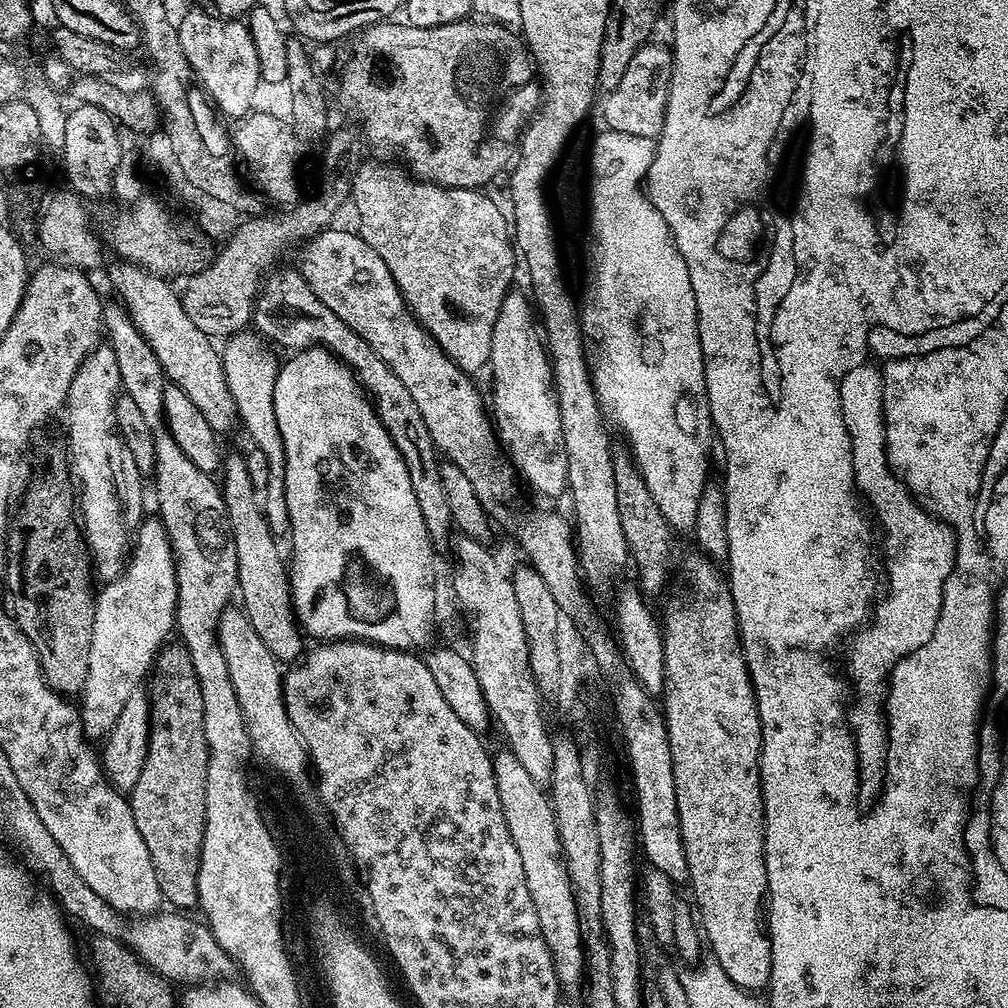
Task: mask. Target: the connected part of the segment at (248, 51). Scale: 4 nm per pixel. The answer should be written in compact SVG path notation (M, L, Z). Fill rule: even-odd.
M196 8L178 20L182 50L195 79L200 79L201 86L212 95L213 102L226 115L243 118L253 111L252 99L256 96L256 87L262 84L254 38L243 19L208 12Z

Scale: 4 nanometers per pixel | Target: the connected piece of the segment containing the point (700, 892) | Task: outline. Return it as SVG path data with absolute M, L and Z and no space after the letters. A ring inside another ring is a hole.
M697 555L684 564L684 576L692 591L692 608L676 604L664 618L662 616L664 725L668 727L674 762L680 833L688 855L688 880L700 907L698 916L707 947L708 944L712 947L711 955L739 988L760 990L767 985L772 969L772 941L762 927L766 916L768 879L764 861L764 795L760 789L760 715L756 692L752 689L752 675L748 673L748 663L740 647L732 589L725 573L708 556Z

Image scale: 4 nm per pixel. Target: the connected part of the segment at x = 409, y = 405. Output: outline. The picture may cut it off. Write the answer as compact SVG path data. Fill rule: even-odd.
M304 296L300 304L304 304L304 308L295 310L292 324L288 324L288 328L284 328L284 324L276 328L276 332L280 332L279 347L284 350L299 350L309 347L313 342L319 342L329 352L339 356L345 365L356 373L376 409L377 416L402 454L406 468L410 470L410 484L414 486L414 496L422 506L422 518L426 518L428 532L434 538L446 535L448 531L453 530L454 523L440 473L442 460L438 455L436 443L430 438L430 430L426 430L426 422L422 422L422 414L418 411L414 398L410 398L410 390L406 390L406 386L398 382L390 366L386 366L386 362L378 358L376 351L357 332L347 328L324 303L316 304L316 316L308 316L308 296Z

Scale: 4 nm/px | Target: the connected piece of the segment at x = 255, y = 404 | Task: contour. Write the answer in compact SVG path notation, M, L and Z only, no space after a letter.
M232 338L227 341L228 349L223 349L222 359L224 373L230 386L230 392L236 402L236 411L242 428L248 431L248 436L253 440L255 447L266 456L269 468L269 480L262 487L262 507L264 517L270 530L277 534L287 533L288 507L286 506L286 450L282 446L282 434L278 430L274 404L274 386L278 371L277 361L267 360L256 349L252 340Z

